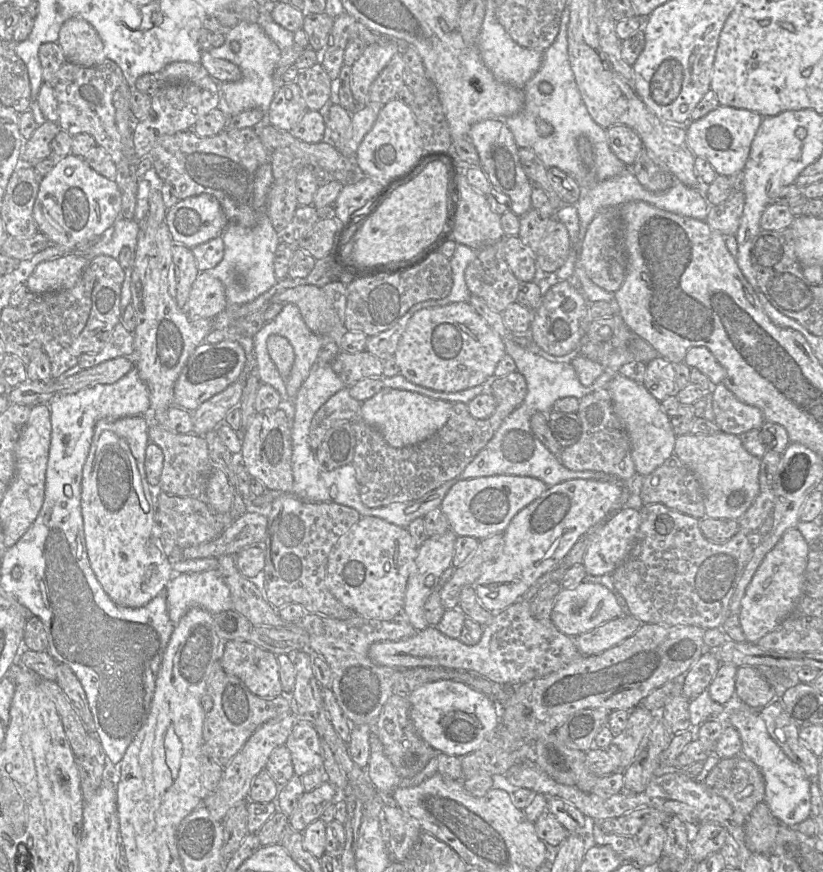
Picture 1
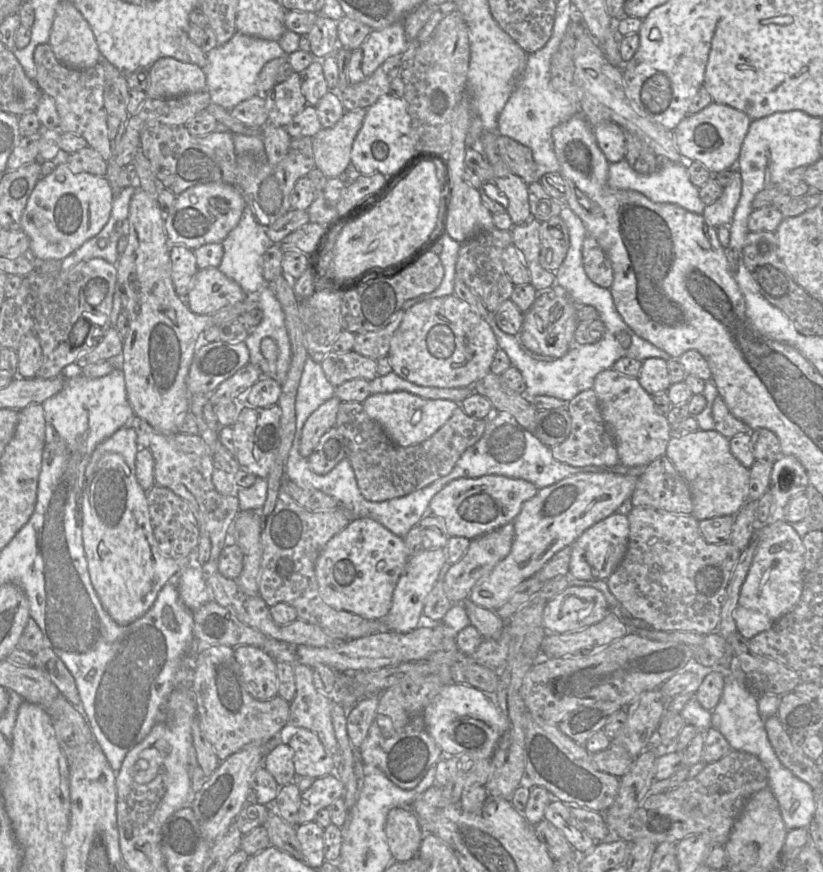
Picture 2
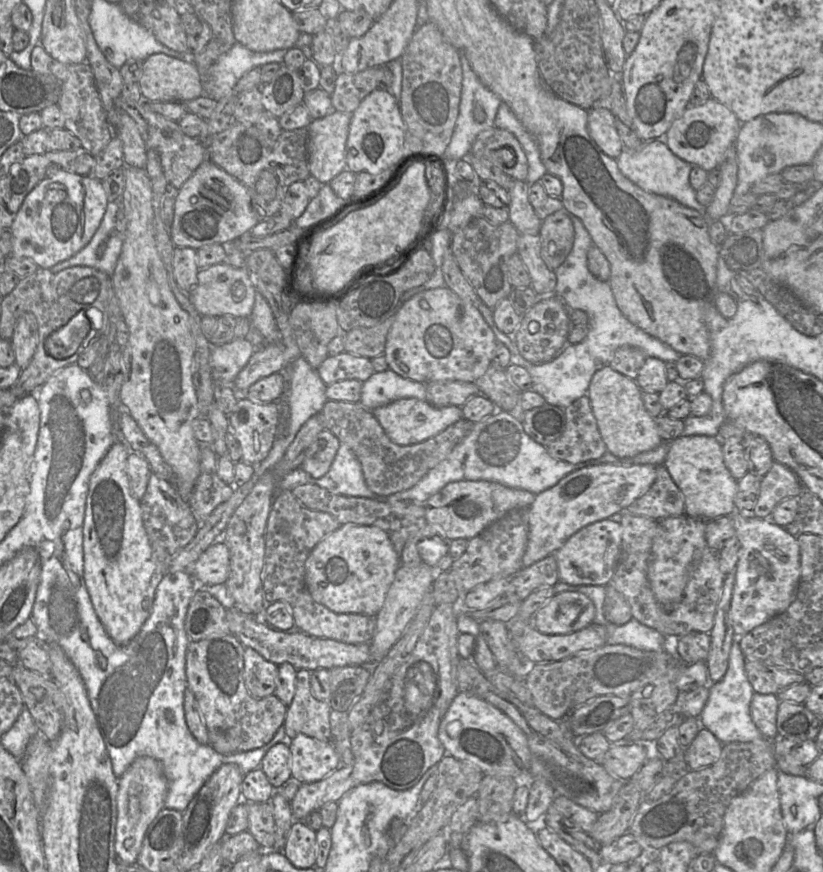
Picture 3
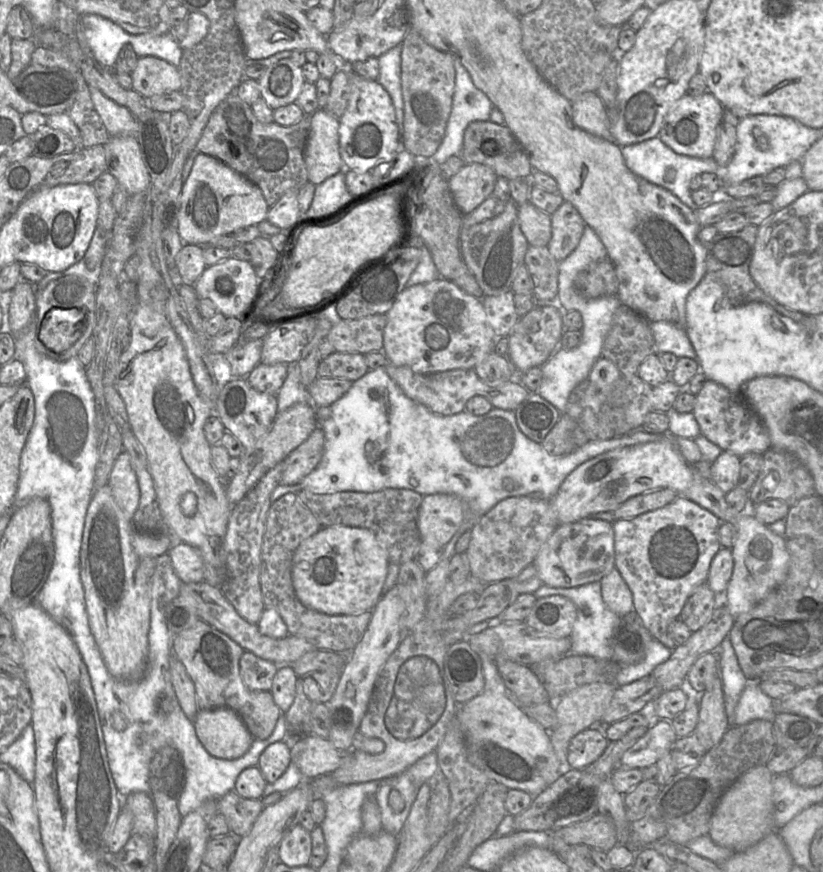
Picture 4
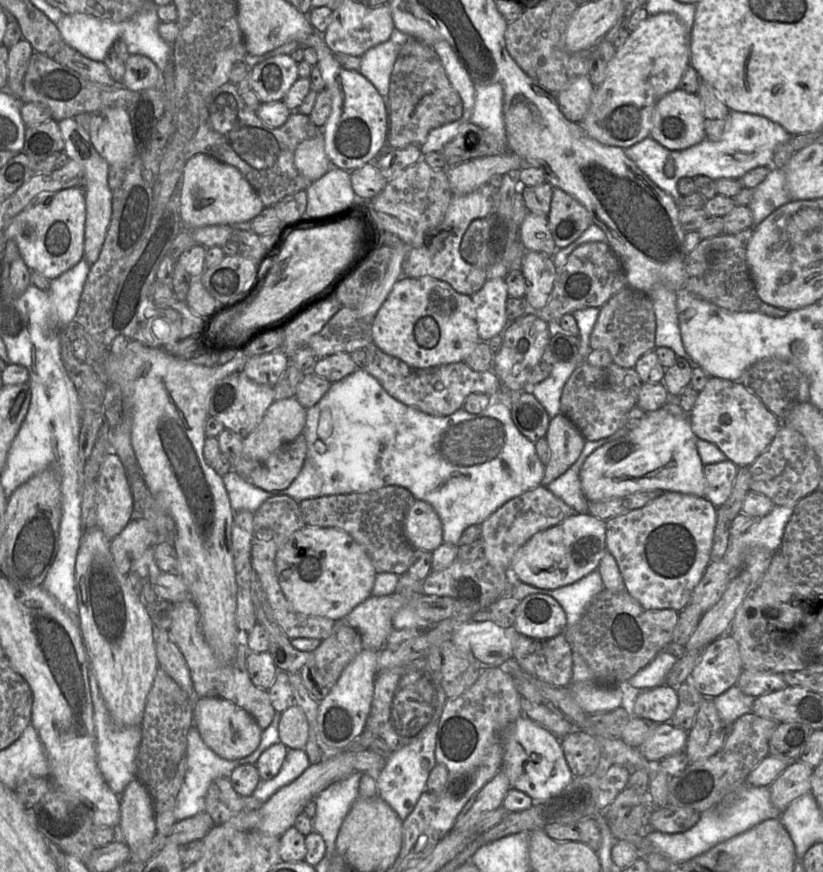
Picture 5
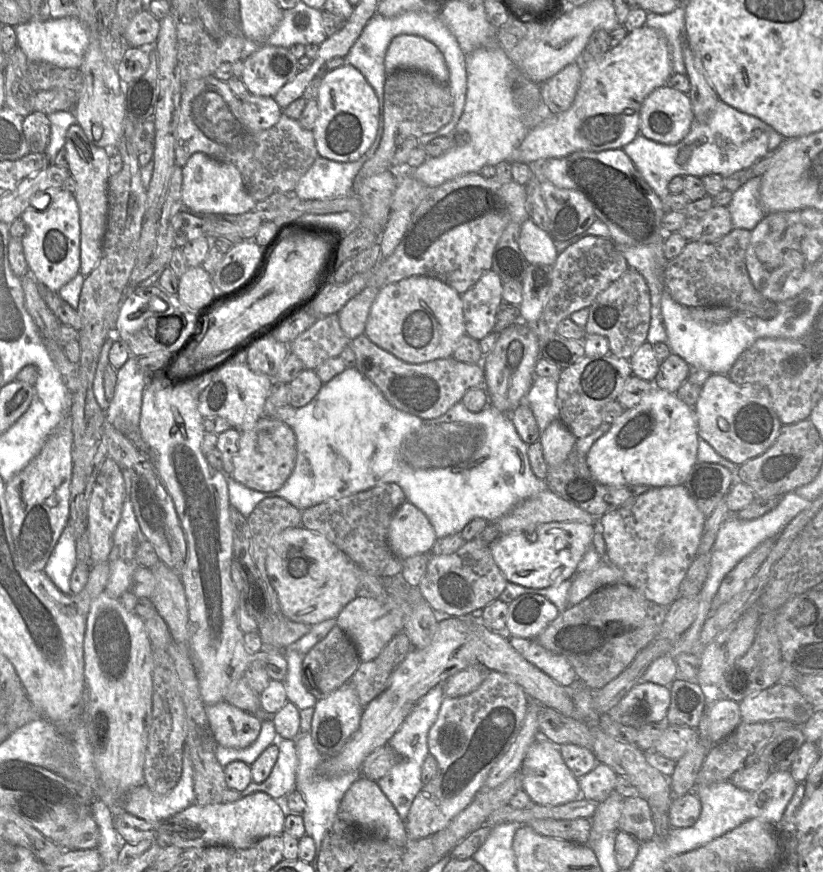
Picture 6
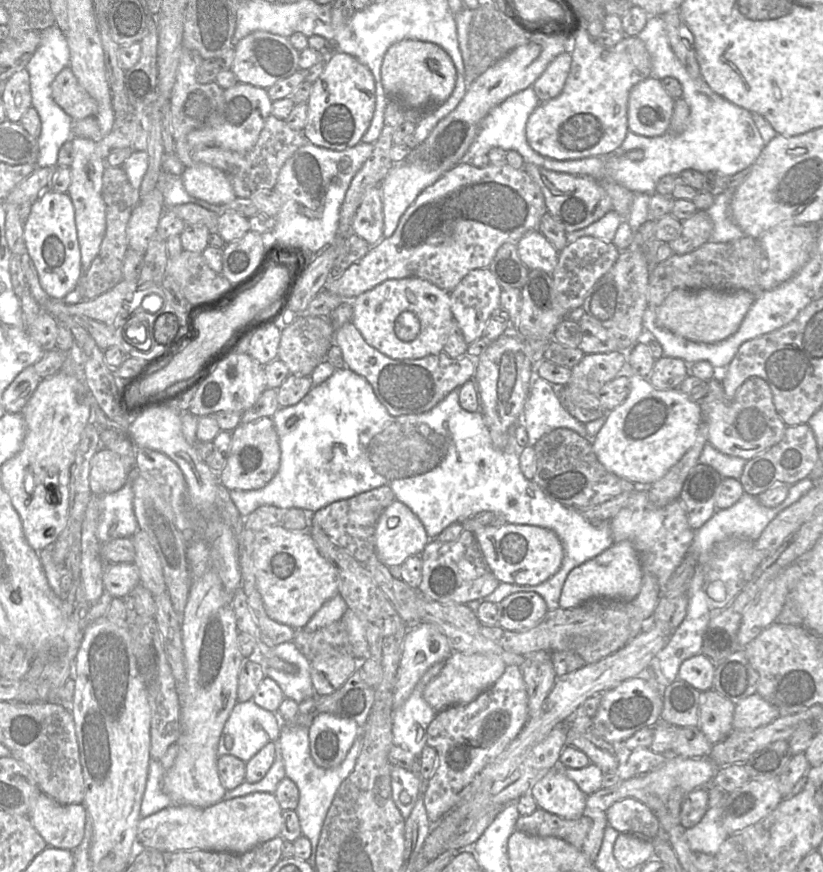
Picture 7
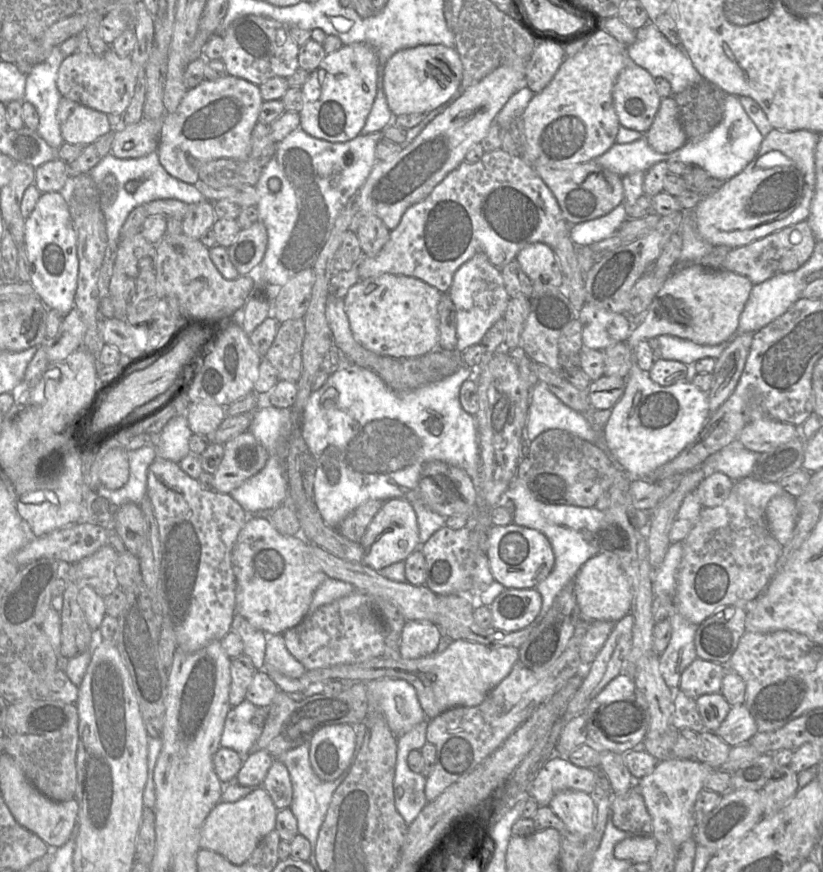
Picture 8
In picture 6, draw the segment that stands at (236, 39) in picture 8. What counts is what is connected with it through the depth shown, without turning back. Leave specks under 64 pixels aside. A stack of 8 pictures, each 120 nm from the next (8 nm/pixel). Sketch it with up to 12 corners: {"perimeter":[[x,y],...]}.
{"perimeter":[[262,44],[243,61],[250,94],[274,97],[298,73],[289,48]]}

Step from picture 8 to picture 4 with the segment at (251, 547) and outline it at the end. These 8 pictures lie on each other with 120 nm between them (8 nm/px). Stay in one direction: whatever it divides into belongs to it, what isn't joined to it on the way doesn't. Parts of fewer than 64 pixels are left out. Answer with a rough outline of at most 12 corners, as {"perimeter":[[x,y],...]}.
{"perimeter":[[368,528],[301,542],[292,582],[328,615],[372,611],[390,561]]}

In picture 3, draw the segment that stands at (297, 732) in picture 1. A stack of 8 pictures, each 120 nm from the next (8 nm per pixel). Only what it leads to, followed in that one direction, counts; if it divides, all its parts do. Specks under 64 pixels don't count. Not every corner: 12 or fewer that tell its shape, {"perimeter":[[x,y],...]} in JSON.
{"perimeter":[[299,733],[288,746],[292,777],[322,780],[341,765],[330,741]]}

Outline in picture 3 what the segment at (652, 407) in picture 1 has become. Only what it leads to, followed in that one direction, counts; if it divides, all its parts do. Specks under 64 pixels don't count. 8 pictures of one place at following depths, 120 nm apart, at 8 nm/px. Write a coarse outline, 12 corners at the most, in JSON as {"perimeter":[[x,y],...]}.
{"perimeter":[[607,365],[587,395],[607,451],[663,443],[635,380]]}

